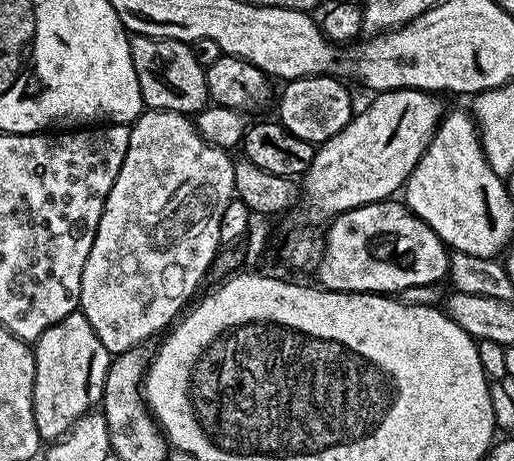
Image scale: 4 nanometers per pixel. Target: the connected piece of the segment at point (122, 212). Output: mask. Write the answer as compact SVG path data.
M145 110L140 113L137 120L131 121L130 146L126 150L122 170L118 170L118 178L114 178L114 186L110 186L110 194L106 198L106 206L98 222L94 246L90 246L90 258L86 258L86 266L82 270L82 286L80 287L79 311L83 312L86 322L94 326L94 334L98 334L102 346L106 346L108 352L113 354L130 352L133 348L143 345L145 343L143 340L150 339L155 332L163 333L189 307L190 301L197 295L196 287L203 282L208 268L210 272L215 265L216 257L222 248L220 242L222 214L226 214L226 206L236 196L234 182L236 166L233 157L228 156L231 155L225 149L207 141L185 113Z

